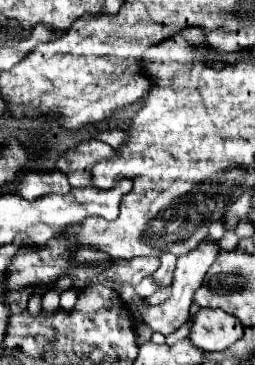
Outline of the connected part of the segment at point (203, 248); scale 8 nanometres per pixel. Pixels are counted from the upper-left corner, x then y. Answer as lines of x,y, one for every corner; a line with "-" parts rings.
204,240
204,242
200,242
192,252
188,252
186,256
180,256
178,258
178,264
176,264
176,270
174,270
174,282
172,282
172,296
168,298
168,300
164,300
162,304
158,304
158,306
152,306
152,308
144,308
142,306
142,300
132,292
132,288
130,286
124,286
122,288
122,300
126,302
126,304
136,304
138,306
138,310
140,310
140,314
142,314
142,322
144,324
148,324
154,332
160,332
160,334
164,334
164,336
168,336
168,334
172,334
172,332
176,332
182,324
186,324
188,320
190,320
190,306
192,306
192,296
194,296
194,292
202,286
202,282
204,282
204,276
206,276
206,272
208,272
208,268
212,266
212,262
216,260
216,256
220,254
220,246
218,246
218,242
210,242
210,240

